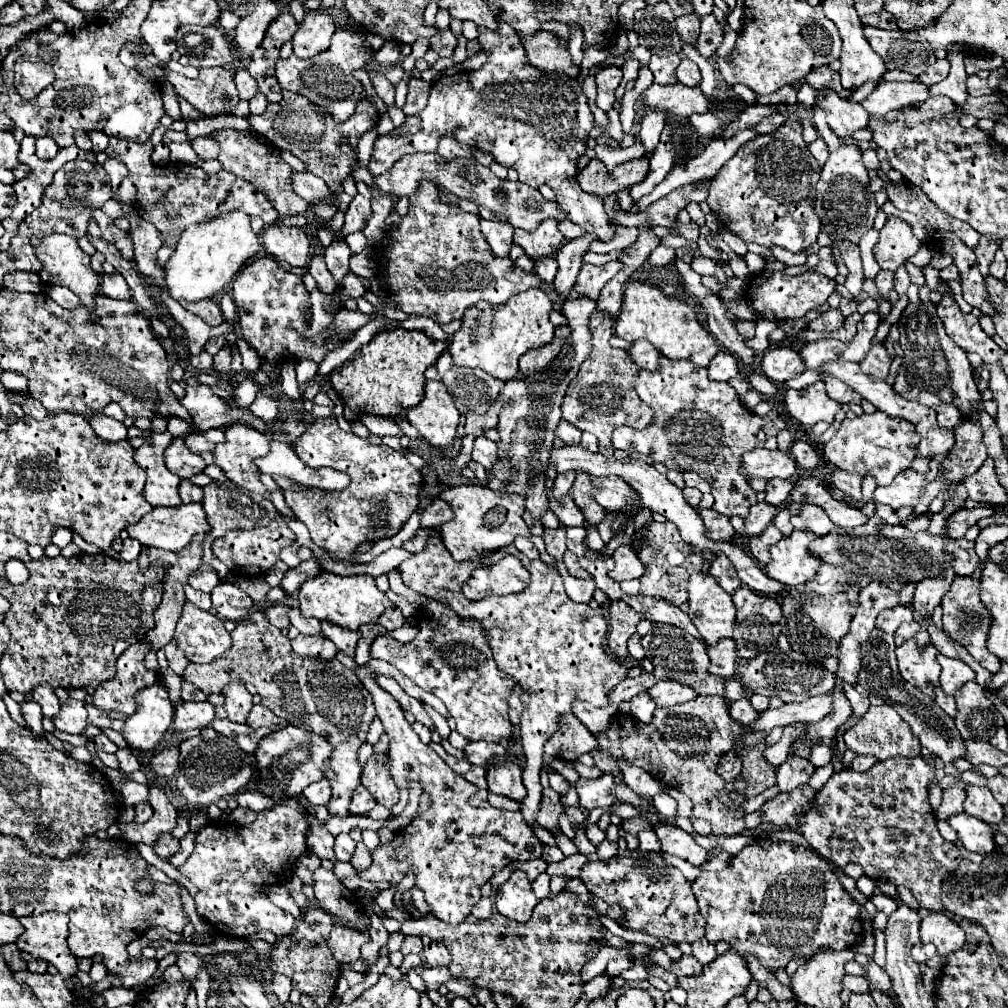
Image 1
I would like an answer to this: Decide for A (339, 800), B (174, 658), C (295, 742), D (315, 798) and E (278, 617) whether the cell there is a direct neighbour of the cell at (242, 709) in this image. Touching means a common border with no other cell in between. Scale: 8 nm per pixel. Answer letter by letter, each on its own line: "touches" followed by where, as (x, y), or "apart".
A: touches (231, 683)
B: apart
C: apart
D: apart
E: apart

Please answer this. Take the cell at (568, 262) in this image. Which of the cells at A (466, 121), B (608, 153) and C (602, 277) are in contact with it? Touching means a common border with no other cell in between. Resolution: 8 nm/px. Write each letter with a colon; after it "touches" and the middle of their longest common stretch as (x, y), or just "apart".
A: touches (592, 234)
B: apart
C: touches (574, 281)

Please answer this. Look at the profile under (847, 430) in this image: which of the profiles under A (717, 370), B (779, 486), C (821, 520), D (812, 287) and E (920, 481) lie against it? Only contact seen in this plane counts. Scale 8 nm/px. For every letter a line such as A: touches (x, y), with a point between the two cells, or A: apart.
A: apart
B: apart
C: apart
D: apart
E: touches (894, 477)

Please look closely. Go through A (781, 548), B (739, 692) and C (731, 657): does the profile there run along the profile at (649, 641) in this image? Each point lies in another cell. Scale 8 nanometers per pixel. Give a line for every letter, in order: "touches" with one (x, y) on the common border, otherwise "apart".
A: apart
B: touches (724, 686)
C: touches (709, 666)

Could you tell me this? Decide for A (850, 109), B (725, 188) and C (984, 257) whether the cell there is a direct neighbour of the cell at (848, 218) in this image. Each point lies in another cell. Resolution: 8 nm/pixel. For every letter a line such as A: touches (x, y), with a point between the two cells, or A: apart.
A: touches (826, 119)
B: touches (815, 199)
C: apart

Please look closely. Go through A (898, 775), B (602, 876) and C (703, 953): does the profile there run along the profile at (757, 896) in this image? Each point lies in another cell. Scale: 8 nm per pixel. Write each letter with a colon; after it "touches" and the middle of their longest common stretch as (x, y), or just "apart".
A: touches (825, 859)
B: touches (698, 908)
C: touches (708, 939)

